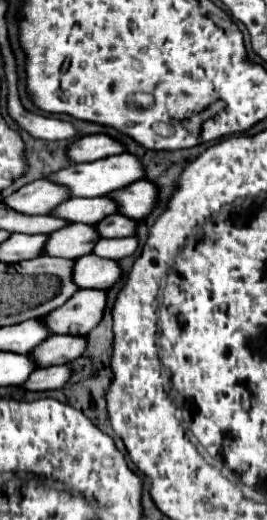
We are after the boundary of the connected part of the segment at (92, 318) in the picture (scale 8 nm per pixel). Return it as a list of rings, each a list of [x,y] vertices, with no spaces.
[[[82,289],[78,291],[62,309],[54,309],[46,321],[54,333],[66,335],[86,335],[94,329],[106,309],[106,291],[100,289]]]

